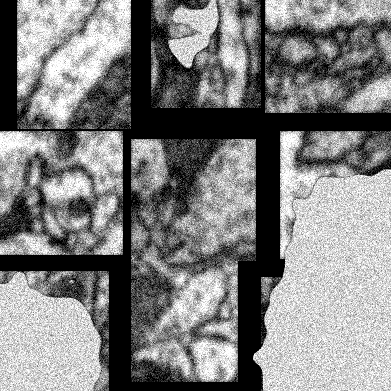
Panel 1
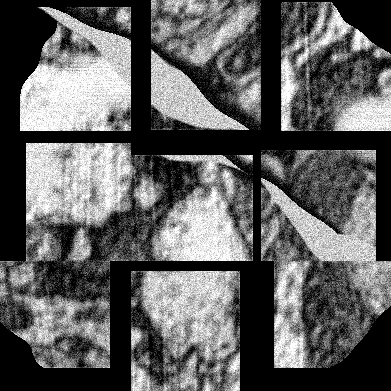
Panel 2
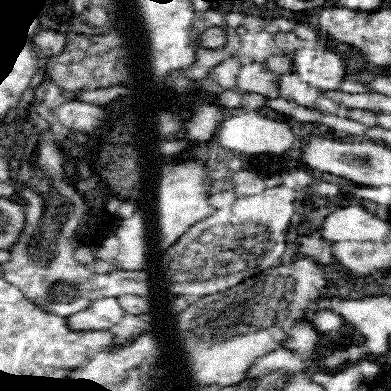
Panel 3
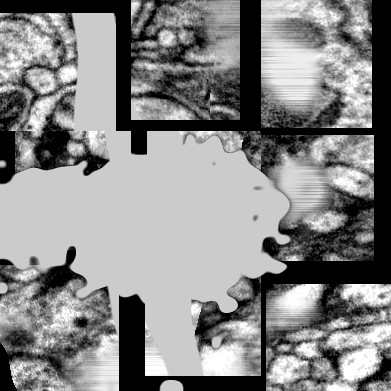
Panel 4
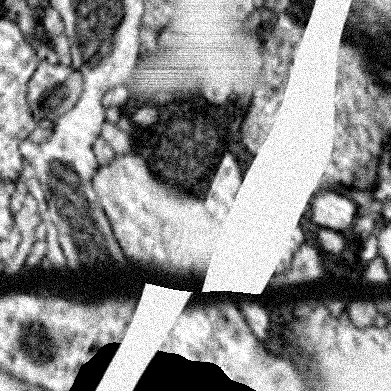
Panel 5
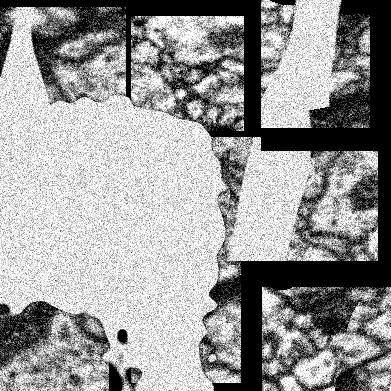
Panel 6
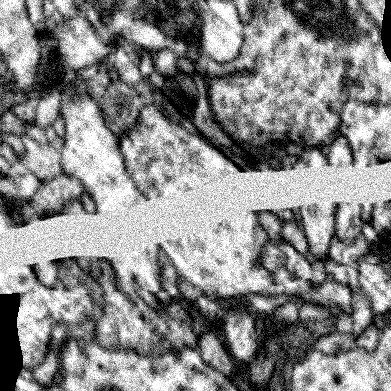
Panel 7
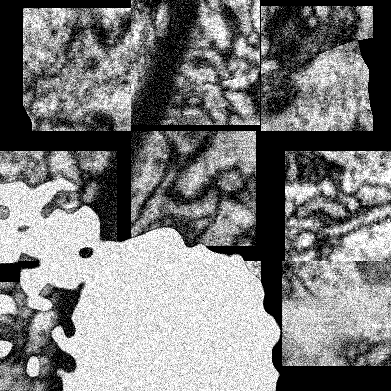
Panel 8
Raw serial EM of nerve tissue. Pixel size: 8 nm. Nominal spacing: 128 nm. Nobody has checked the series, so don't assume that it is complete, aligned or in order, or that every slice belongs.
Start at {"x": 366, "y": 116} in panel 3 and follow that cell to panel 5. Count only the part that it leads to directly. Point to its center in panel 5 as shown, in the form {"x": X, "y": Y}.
{"x": 363, "y": 310}

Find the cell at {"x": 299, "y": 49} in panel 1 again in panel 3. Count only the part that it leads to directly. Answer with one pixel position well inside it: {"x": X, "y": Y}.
{"x": 214, "y": 37}

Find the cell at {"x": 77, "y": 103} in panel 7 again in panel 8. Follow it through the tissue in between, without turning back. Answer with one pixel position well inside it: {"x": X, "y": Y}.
{"x": 220, "y": 154}

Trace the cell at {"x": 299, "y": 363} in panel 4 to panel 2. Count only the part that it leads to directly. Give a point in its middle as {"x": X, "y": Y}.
{"x": 197, "y": 52}

